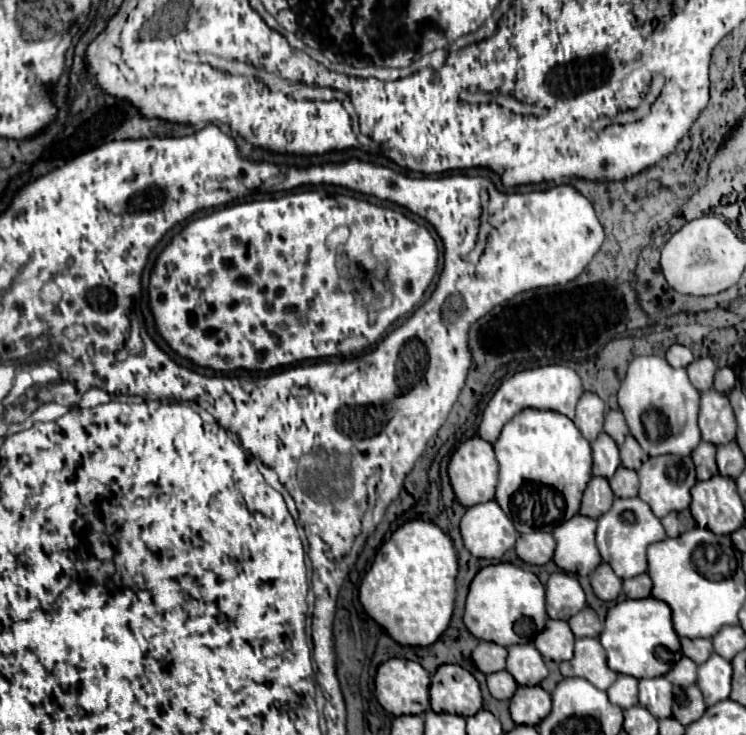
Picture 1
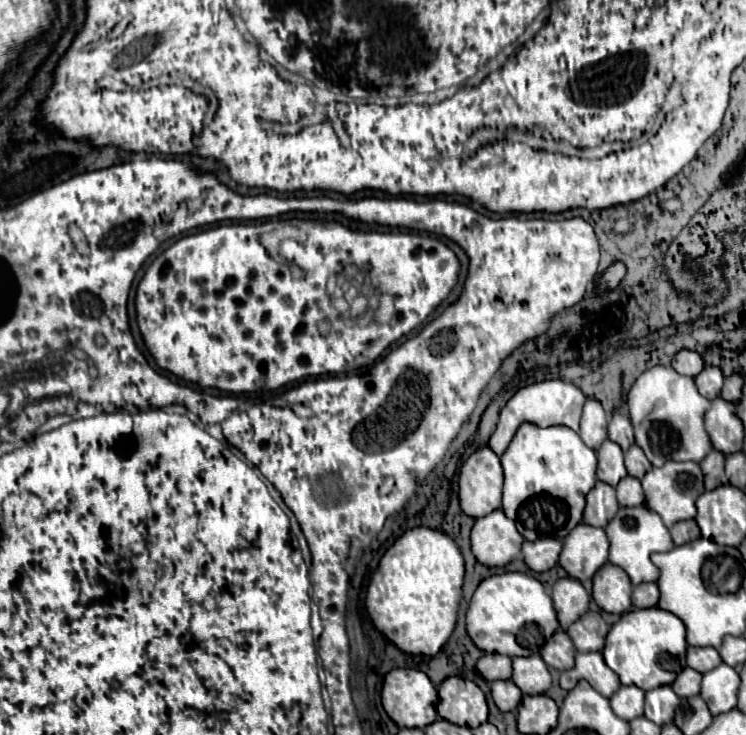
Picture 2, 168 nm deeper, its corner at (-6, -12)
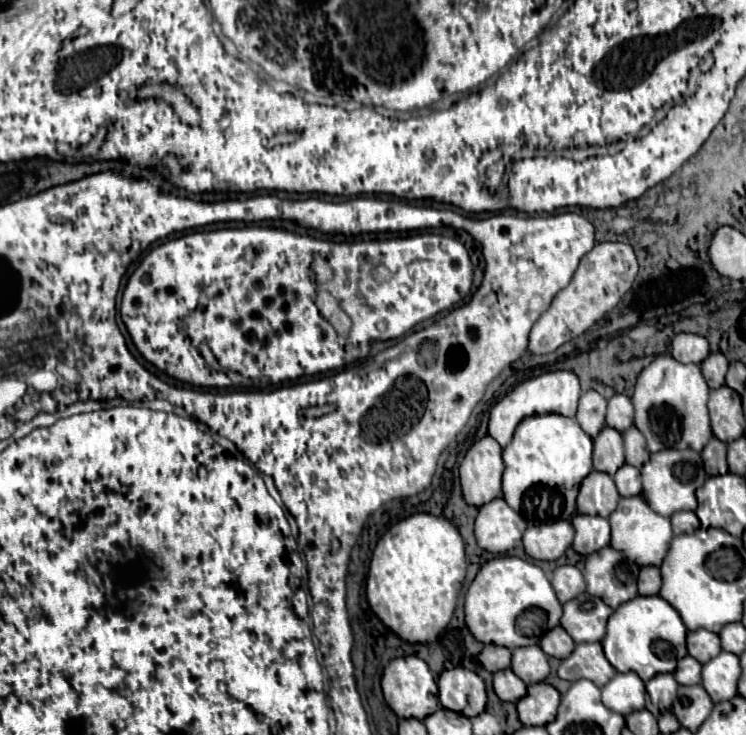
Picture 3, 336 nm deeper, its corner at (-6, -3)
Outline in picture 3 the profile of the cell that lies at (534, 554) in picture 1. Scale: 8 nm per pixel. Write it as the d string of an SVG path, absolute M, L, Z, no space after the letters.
M557 521L549 525L529 527L523 535L525 553L539 561L555 561L559 559L567 547L573 543L573 525L571 521Z

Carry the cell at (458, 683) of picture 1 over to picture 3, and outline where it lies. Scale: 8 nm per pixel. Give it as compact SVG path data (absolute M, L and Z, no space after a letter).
M463 667L443 671L439 675L439 701L445 709L465 717L477 717L487 703L483 679Z

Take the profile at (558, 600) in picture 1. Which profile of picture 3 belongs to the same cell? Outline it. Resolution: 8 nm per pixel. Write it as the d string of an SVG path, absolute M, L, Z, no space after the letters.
M573 565L557 567L551 583L553 583L553 589L555 589L561 603L565 603L569 599L575 599L577 595L581 595L585 591L583 573Z

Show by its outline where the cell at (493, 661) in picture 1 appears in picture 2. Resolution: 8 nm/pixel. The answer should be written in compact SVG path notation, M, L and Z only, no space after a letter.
M485 654L479 662L477 662L477 670L483 674L483 678L487 682L493 680L509 680L511 678L511 658L509 656L501 656L501 654Z

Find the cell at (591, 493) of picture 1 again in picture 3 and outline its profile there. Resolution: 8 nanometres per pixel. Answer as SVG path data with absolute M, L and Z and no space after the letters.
M591 471L581 483L577 497L577 513L609 517L617 507L619 493L613 479L601 471Z

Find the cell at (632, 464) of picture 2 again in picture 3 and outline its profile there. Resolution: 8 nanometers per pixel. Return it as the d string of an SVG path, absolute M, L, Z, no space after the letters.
M629 427L629 431L623 431L623 443L625 443L625 457L629 465L641 467L645 461L649 461L645 437L641 435L641 431L637 431L637 427Z

